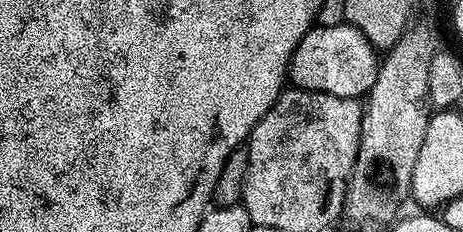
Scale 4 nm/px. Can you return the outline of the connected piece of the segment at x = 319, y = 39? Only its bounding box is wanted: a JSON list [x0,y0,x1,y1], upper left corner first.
[288,22,379,98]

